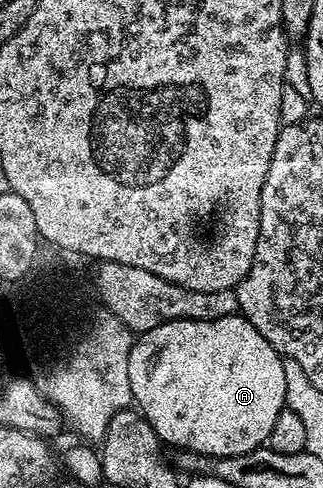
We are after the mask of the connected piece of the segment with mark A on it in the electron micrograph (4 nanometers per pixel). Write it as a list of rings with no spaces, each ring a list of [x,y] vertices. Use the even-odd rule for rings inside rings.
[[[239,313],[224,316],[218,320],[174,320],[162,324],[153,330],[145,330],[132,343],[130,352],[130,388],[132,389],[133,403],[138,407],[144,419],[154,428],[160,437],[161,443],[172,446],[181,446],[184,452],[207,455],[213,460],[226,457],[241,457],[263,447],[270,436],[270,428],[274,428],[274,420],[278,420],[278,412],[286,409],[286,374],[284,372],[284,358],[269,342],[249,324],[247,318]]]

